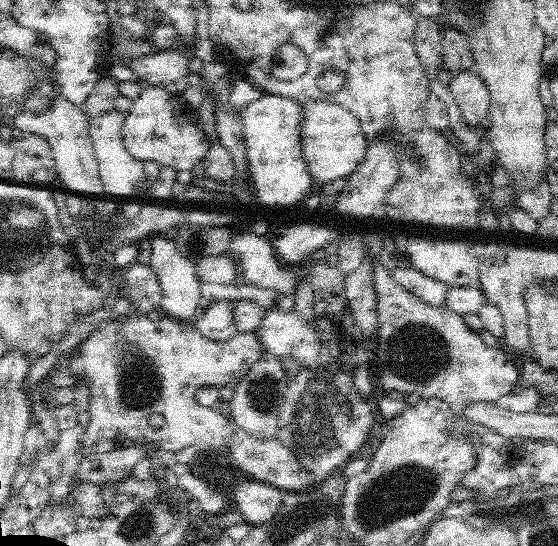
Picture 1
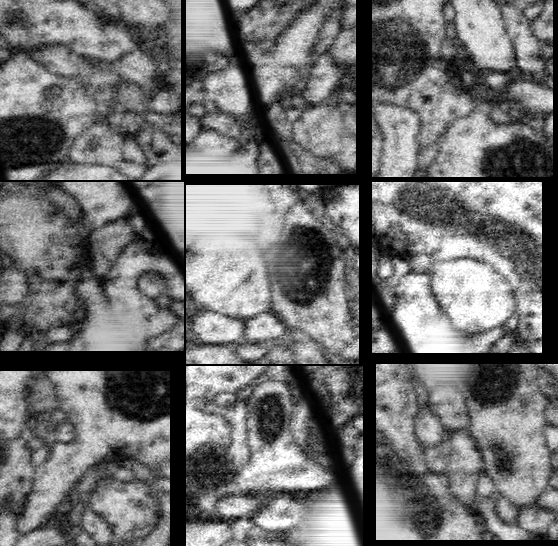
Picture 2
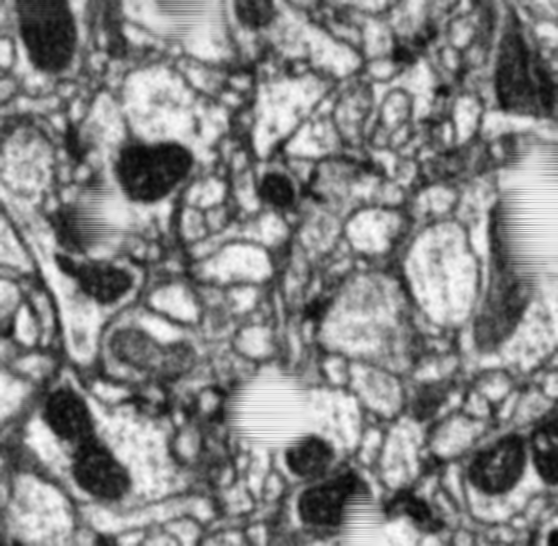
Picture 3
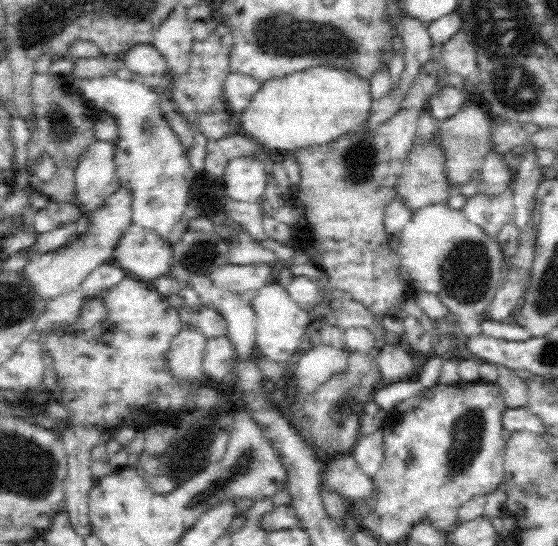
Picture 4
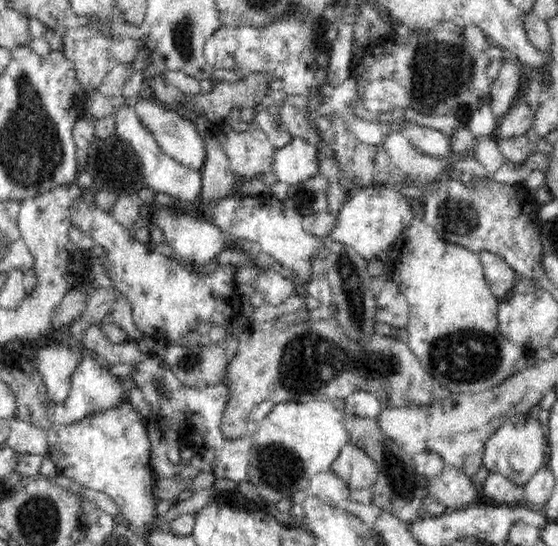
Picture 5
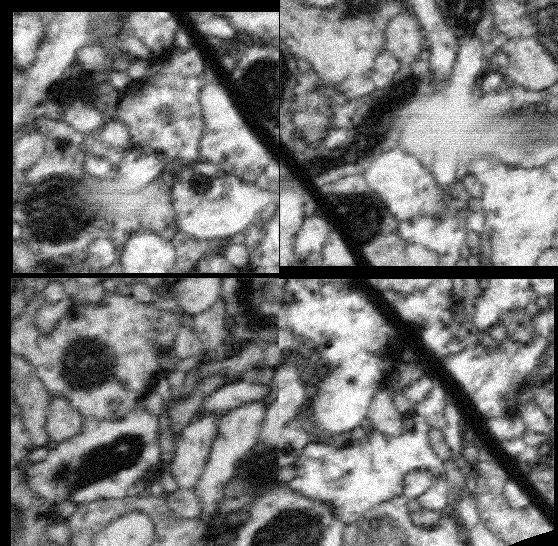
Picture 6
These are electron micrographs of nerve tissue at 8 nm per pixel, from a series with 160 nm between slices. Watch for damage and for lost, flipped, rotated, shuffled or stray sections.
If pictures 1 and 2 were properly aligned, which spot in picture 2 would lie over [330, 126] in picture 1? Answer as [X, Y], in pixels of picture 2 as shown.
[485, 285]

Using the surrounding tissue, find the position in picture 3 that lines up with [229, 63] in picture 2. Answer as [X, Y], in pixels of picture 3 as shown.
[281, 222]

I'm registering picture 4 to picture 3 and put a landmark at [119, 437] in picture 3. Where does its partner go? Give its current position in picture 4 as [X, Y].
[409, 462]

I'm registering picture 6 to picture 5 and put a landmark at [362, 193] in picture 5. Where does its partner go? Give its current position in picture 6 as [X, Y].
[200, 229]

